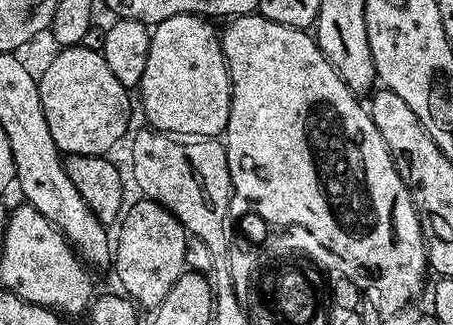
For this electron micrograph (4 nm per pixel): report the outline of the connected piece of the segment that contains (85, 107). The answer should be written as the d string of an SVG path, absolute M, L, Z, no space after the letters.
M75 45L58 49L51 68L39 79L43 116L51 128L51 140L66 155L108 155L109 149L129 130L130 91L107 68L100 50Z

